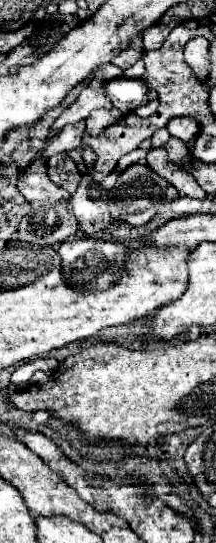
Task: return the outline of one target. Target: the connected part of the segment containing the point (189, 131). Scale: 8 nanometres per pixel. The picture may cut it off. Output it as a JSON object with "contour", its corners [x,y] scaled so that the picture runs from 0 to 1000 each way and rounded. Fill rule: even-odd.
{"contour":[[[833,214],[833,217],[796,217],[796,221],[769,228],[769,239],[778,239],[796,250],[870,262],[870,258],[898,258],[898,254],[917,250],[926,228],[917,228],[907,217],[889,217],[889,214]]]}

